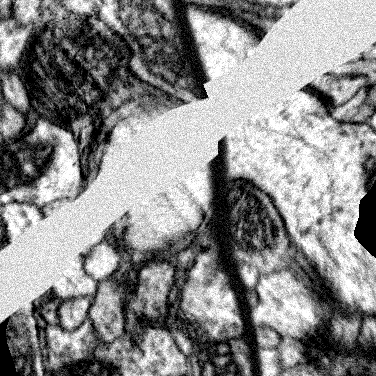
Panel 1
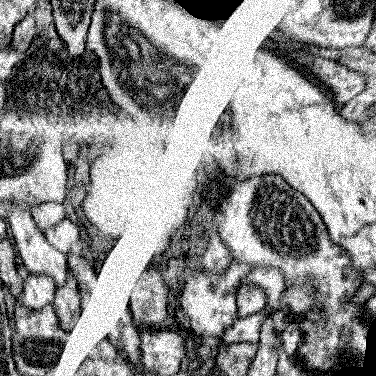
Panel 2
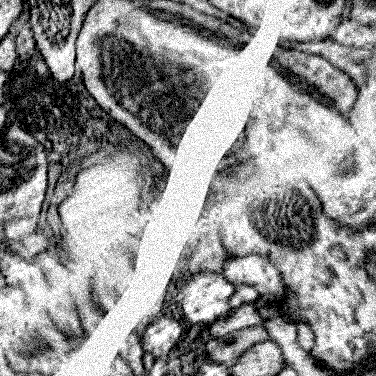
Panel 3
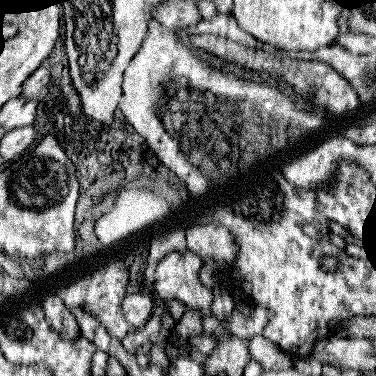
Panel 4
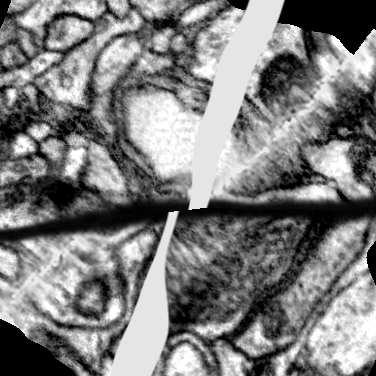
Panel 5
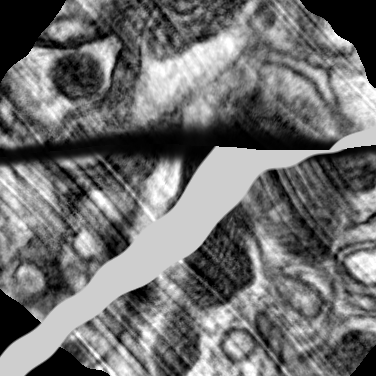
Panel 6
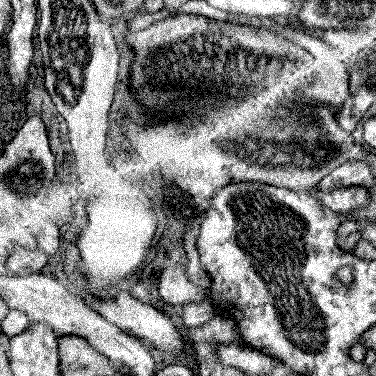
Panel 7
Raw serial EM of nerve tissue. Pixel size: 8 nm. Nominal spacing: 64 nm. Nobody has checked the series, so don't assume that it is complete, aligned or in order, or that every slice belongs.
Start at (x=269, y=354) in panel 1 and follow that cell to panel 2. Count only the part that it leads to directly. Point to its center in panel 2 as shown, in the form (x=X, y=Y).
(x=262, y=370)

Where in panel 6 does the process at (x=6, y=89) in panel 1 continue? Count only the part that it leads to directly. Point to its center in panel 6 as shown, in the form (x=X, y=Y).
(x=64, y=32)

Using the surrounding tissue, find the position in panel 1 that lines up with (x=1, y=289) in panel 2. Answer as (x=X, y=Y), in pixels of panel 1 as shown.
(x=32, y=319)

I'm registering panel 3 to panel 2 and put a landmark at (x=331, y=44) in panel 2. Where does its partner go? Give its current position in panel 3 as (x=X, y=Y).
(x=312, y=37)

